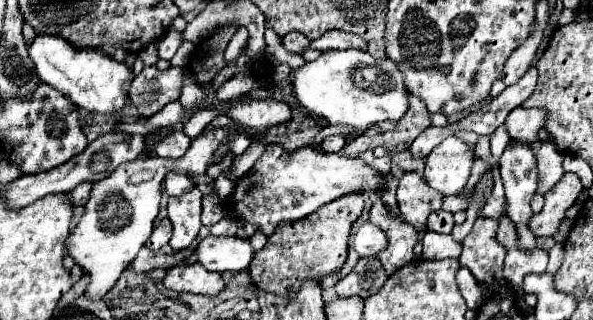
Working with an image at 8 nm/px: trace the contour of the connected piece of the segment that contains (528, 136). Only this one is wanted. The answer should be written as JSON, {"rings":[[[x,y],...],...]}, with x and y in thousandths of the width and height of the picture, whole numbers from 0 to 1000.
{"rings":[[[875,331],[855,363],[852,388],[865,438],[882,438],[899,450],[899,463],[906,463],[909,456],[906,413],[919,394],[919,369],[922,369],[919,344],[889,344]]]}

